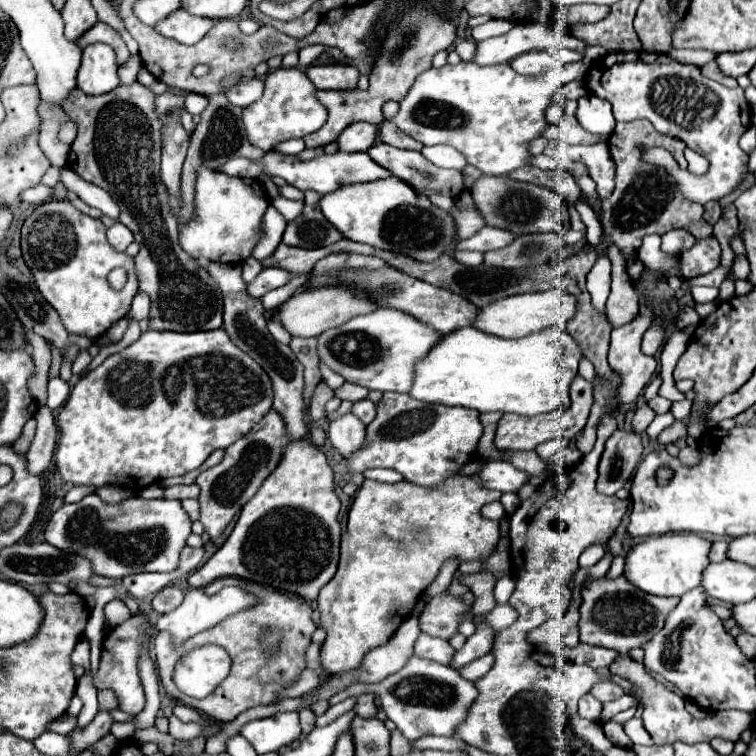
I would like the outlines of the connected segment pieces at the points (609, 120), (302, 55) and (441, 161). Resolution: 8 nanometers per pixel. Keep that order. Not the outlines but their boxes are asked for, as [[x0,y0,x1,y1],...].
[[576,94,616,136],[298,45,327,68],[422,146,468,170]]

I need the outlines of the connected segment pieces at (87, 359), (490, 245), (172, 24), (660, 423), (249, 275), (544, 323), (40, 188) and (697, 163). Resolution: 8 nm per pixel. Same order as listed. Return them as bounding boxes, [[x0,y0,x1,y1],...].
[[72,350,92,374],[456,226,516,252],[156,10,220,44],[646,412,674,440],[242,258,262,282],[474,288,578,338],[22,184,52,206],[684,148,708,174]]

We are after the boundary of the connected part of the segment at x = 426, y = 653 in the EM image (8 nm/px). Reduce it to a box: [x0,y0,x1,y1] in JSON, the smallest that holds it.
[414,634,456,664]

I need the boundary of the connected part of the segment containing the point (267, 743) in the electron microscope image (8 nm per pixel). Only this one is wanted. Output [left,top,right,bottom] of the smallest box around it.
[242,712,302,754]

